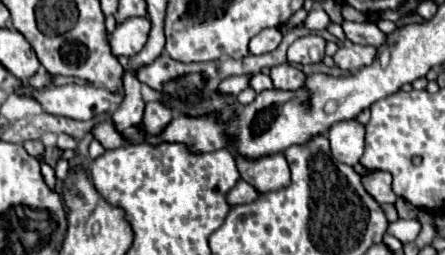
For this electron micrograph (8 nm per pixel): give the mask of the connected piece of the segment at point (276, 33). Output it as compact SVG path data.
M262 30L250 40L250 44L248 44L250 54L266 54L266 52L274 50L280 44L280 40L282 40L280 30Z

